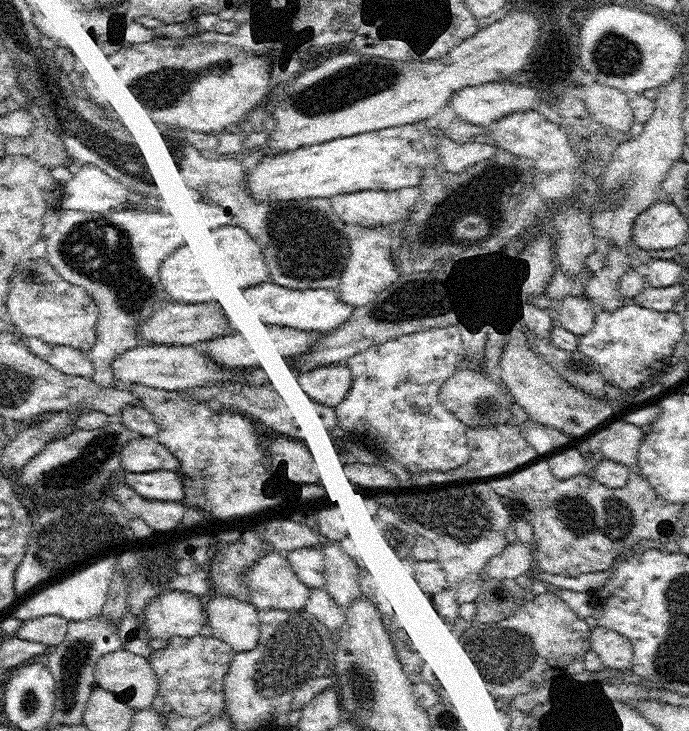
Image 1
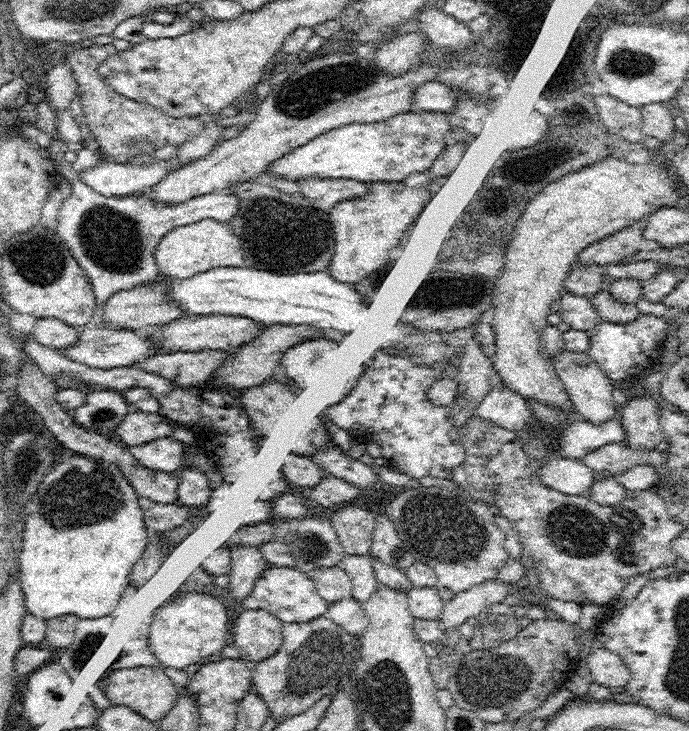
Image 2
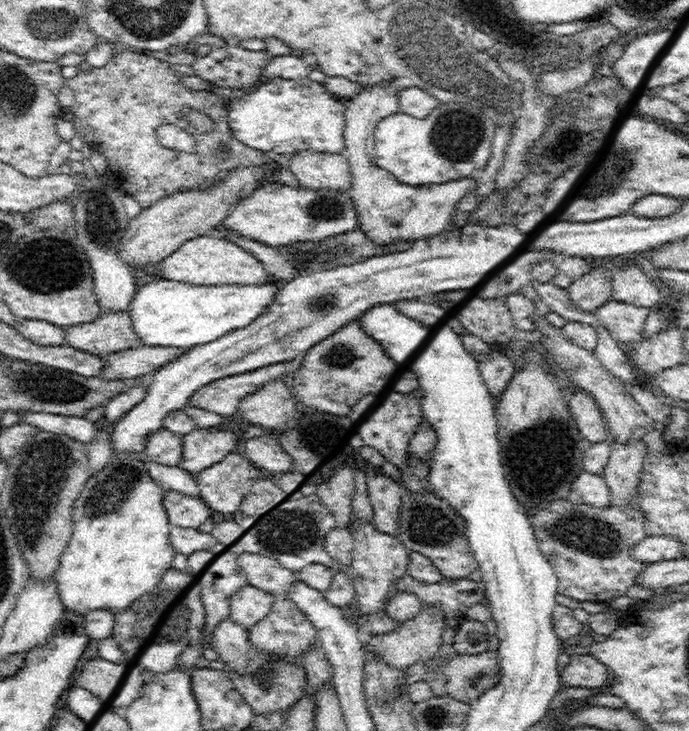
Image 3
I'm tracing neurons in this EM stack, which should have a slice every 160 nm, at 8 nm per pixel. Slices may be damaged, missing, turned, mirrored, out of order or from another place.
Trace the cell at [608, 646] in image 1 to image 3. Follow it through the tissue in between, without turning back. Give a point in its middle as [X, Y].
[583, 672]

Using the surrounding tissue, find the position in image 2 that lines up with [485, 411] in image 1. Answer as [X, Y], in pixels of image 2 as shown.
[481, 408]

